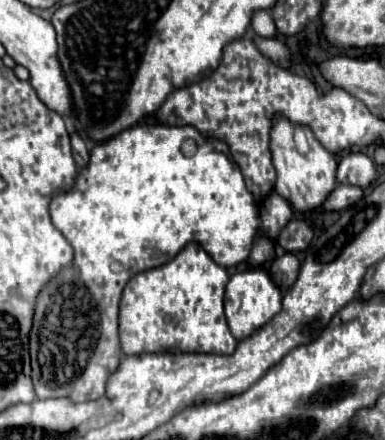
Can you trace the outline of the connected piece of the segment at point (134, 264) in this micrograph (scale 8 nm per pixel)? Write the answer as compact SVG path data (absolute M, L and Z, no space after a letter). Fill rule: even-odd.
M141 123L141 125L135 125L131 129L125 129L123 133L119 133L117 137L113 137L111 141L107 141L103 145L95 145L95 149L91 153L91 161L87 165L87 169L83 169L79 173L75 187L69 193L57 195L51 201L51 205L49 205L49 213L51 213L53 225L67 237L67 241L75 249L75 259L73 259L73 265L67 267L65 271L61 271L55 279L51 279L45 285L45 289L39 293L39 297L37 297L37 309L35 309L35 319L33 319L31 339L29 339L29 345L31 345L31 365L33 365L33 385L35 385L35 393L37 393L39 399L69 397L73 403L83 403L83 401L93 401L93 399L103 397L109 375L119 369L119 363L121 363L121 345L119 345L119 331L117 331L117 311L119 311L121 291L123 291L125 283L133 277L133 273L147 271L147 269L153 269L153 267L159 267L159 265L171 261L189 241L197 241L211 255L211 259L217 265L221 265L221 267L237 267L237 265L241 265L241 263L245 263L249 259L249 253L251 253L251 249L253 249L253 245L257 241L257 233L263 235L265 239L277 243L279 231L291 221L291 205L279 193L271 191L265 199L255 201L253 193L245 185L243 173L239 171L239 167L231 159L227 143L223 143L221 139L205 139L191 125L169 127L169 125L159 125L159 123ZM187 139L193 139L197 143L197 153L193 157L185 157L181 153L181 145Z

